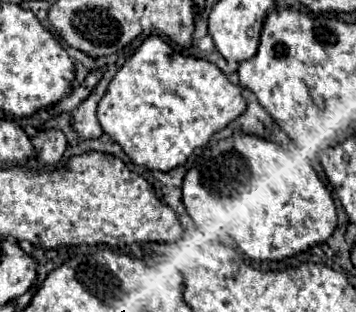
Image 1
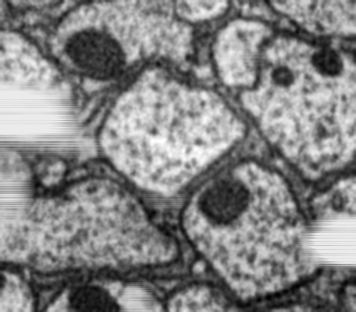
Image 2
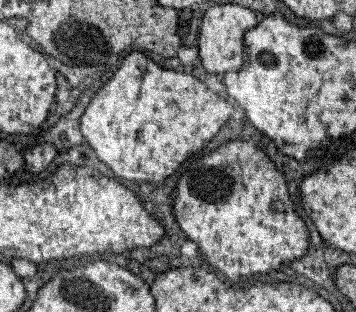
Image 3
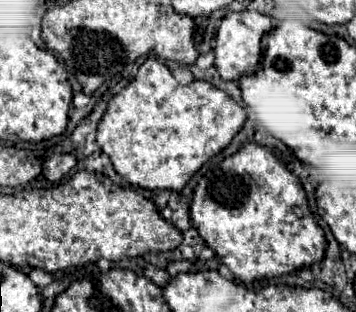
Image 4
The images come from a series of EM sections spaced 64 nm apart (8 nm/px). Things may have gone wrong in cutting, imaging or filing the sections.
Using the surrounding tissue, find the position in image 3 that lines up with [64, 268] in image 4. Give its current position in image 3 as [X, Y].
[44, 259]

